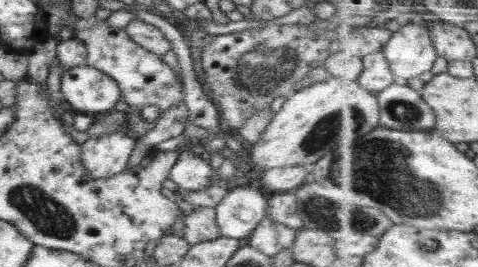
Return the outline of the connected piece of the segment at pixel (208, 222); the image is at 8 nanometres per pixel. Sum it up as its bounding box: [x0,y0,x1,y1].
[183,207,221,245]

